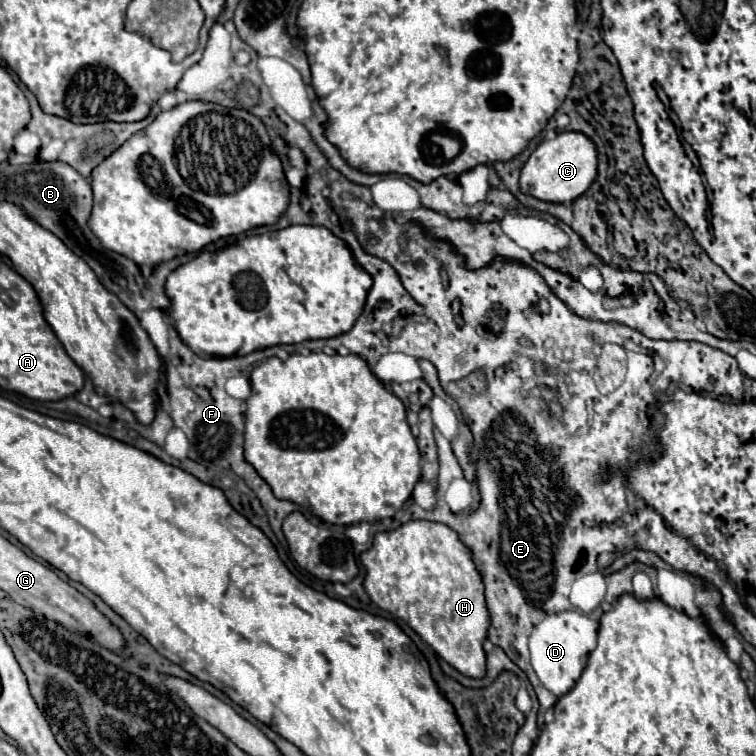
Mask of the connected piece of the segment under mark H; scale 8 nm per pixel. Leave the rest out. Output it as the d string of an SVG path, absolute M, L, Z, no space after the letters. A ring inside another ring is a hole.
M411 520L397 530L377 532L373 546L361 554L367 570L365 590L371 600L405 620L445 662L471 678L485 676L483 642L491 618L483 596L483 578L471 550L445 524Z

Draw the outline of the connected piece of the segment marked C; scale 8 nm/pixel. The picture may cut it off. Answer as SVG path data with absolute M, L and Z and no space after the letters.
M559 132L551 140L543 140L533 154L529 156L527 164L521 170L521 190L545 202L573 202L579 198L597 176L597 146L589 136L583 132Z

